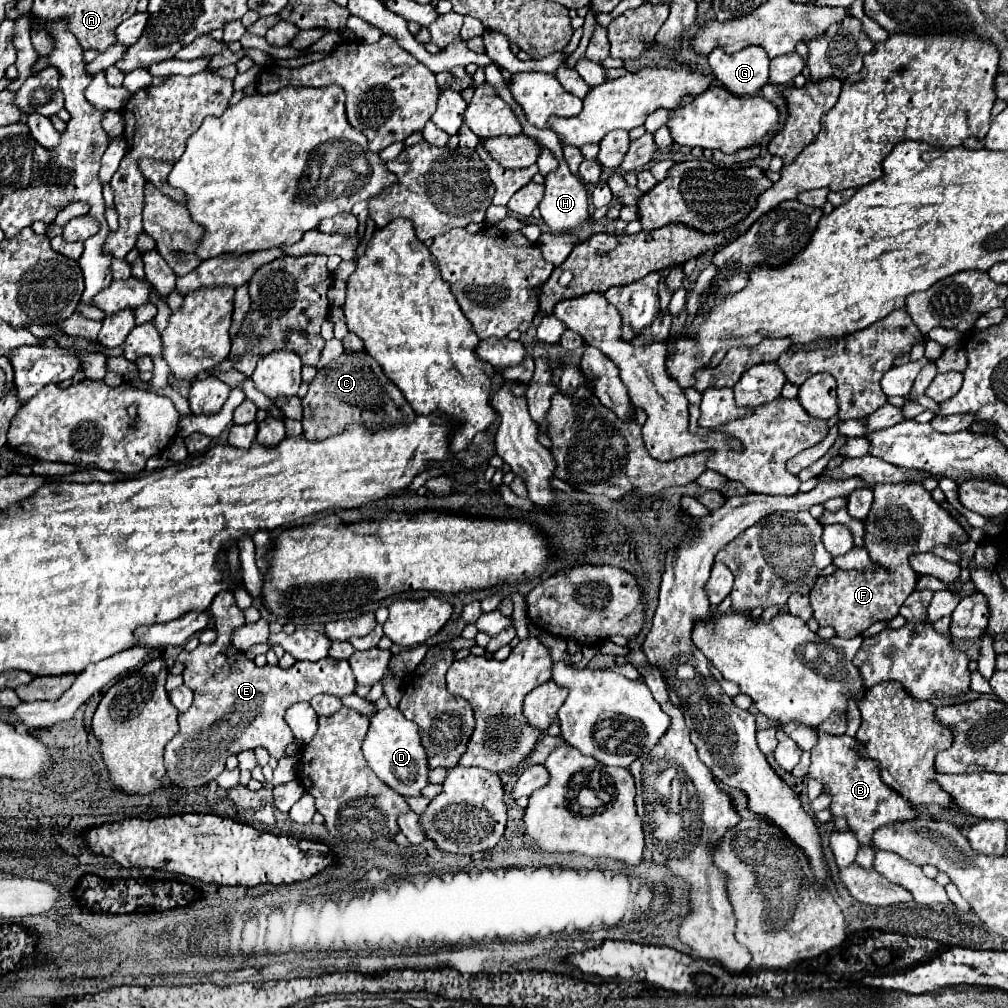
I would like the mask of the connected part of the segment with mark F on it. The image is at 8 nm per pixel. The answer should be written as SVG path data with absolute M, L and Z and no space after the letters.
M879 483L873 489L875 501L869 517L865 519L865 549L871 559L879 563L877 571L837 571L821 577L811 591L813 617L821 627L833 627L839 637L851 639L869 629L875 621L889 621L897 615L903 601L915 589L915 571L909 567L907 557L914 553L933 551L938 545L963 545L969 535L945 511L929 491L917 483Z

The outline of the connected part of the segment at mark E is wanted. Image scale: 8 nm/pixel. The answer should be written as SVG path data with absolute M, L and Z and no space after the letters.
M221 591L209 609L209 615L215 623L215 633L217 639L215 643L209 645L199 645L195 651L181 651L177 661L183 663L183 681L185 685L193 691L193 705L189 711L179 713L179 731L175 737L167 743L165 747L165 769L167 777L171 779L173 785L181 789L197 789L213 781L223 769L225 761L229 755L237 755L245 749L255 749L255 747L265 747L271 757L275 759L285 759L287 757L287 745L295 741L289 725L285 725L285 711L297 703L297 701L311 701L319 693L335 695L335 697L345 697L355 693L355 679L349 667L349 661L339 661L339 659L319 659L319 661L297 661L289 669L281 669L279 665L263 665L257 667L253 661L245 657L243 651L235 649L231 643L233 631L245 625L243 611L235 605L233 591Z

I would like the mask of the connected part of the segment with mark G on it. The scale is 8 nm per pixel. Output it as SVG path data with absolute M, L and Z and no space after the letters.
M715 47L709 53L709 65L715 77L733 95L755 95L769 81L769 63L771 59L763 47L747 47L733 55Z

